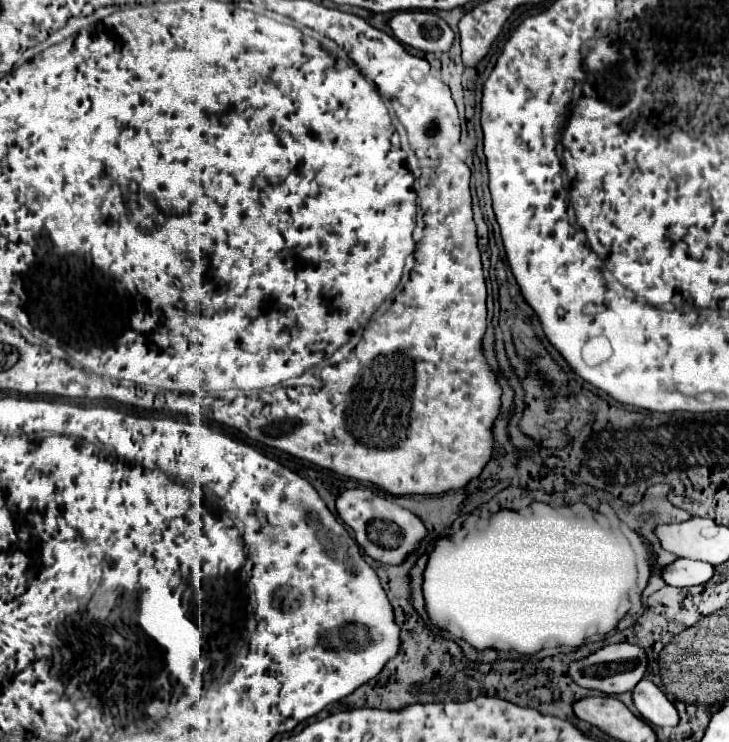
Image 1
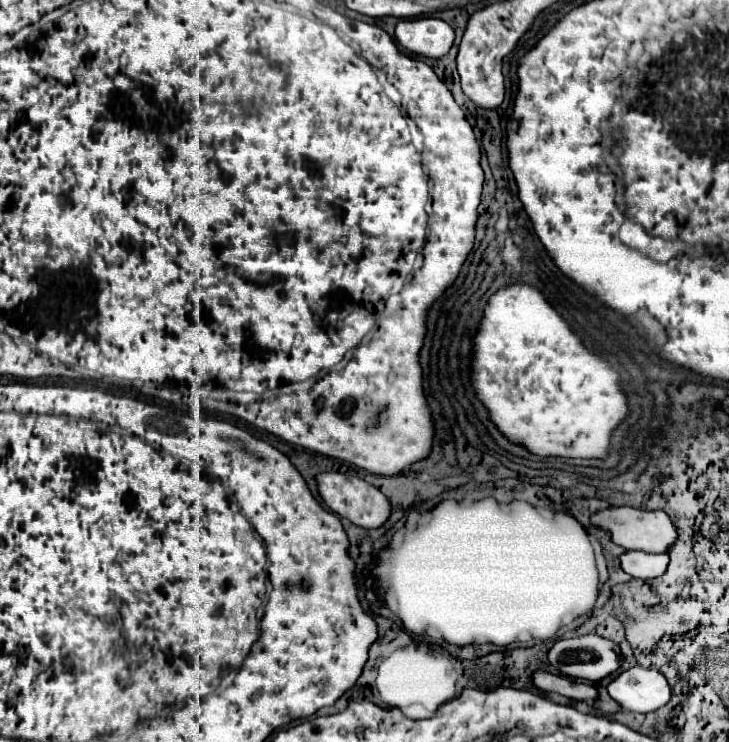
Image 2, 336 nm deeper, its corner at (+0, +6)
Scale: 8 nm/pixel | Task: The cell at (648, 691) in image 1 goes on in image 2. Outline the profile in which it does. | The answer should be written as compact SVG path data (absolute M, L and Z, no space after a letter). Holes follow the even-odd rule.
M641 665L623 671L607 691L623 709L633 713L651 713L671 701L671 687L663 673Z

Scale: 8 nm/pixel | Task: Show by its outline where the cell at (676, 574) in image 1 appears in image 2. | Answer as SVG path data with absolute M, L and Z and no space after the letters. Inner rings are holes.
M631 551L631 553L623 553L619 557L619 561L621 561L621 569L635 579L657 579L669 567L669 555L667 553L655 555L655 553Z

